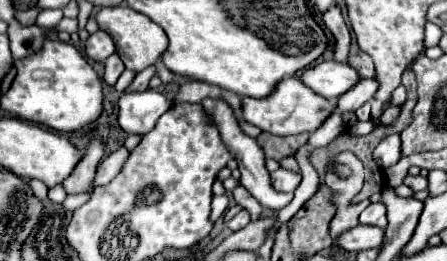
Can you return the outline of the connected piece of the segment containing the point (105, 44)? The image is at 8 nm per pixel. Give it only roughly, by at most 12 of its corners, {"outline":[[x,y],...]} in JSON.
{"outline":[[95,32],[85,42],[85,54],[103,62],[115,52],[105,32]]}

